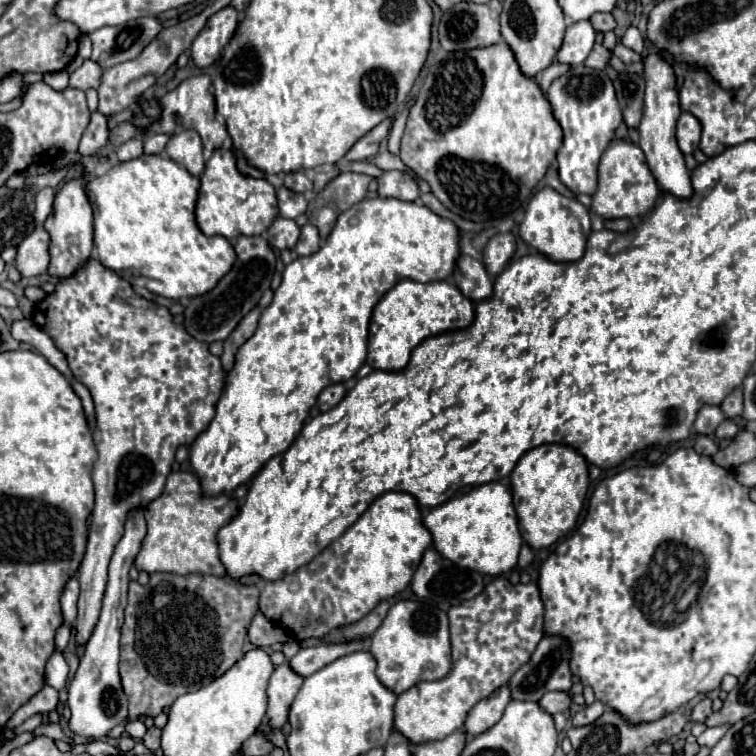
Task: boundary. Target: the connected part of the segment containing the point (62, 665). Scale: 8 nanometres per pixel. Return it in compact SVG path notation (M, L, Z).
M55 651L46 663L45 683L55 689L63 689L67 683L67 673L69 673L69 667L67 667L63 655L59 651Z

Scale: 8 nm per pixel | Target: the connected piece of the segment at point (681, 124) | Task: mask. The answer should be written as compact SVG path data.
M681 113L677 121L677 143L679 149L689 155L699 147L701 139L701 123L691 113Z

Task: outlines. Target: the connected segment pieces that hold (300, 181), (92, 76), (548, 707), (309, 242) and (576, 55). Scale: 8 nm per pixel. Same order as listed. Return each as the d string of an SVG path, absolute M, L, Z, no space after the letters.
M299 171L299 173L289 173L289 175L285 175L283 187L287 187L289 191L295 191L295 193L305 193L305 191L313 189L313 183L305 177L303 171Z
M85 59L83 65L81 65L77 71L71 73L69 85L75 87L75 89L81 89L81 91L97 89L101 77L103 77L103 69L99 67L99 63L95 63L95 61L91 61L91 59Z
M551 691L551 693L543 695L543 699L539 699L539 707L543 707L543 711L547 711L551 715L569 709L569 705L571 705L571 697L565 691Z
M307 223L305 227L301 227L301 237L299 243L295 245L295 253L297 255L313 255L315 251L319 251L319 231L315 225Z
M577 21L569 25L565 31L563 45L557 53L557 61L565 65L581 65L587 59L587 55L591 53L595 37L597 33L589 21L583 21L583 23Z

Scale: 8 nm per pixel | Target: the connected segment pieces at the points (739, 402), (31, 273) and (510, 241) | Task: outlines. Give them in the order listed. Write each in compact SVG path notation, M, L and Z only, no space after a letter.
M737 387L735 391L731 391L723 403L721 403L721 411L725 413L727 419L737 419L743 413L743 391Z
M35 227L35 231L21 241L17 247L15 265L23 277L37 277L47 271L49 265L49 233L43 227Z
M497 233L483 251L483 263L491 275L499 275L503 267L509 263L515 253L515 237L513 233Z

